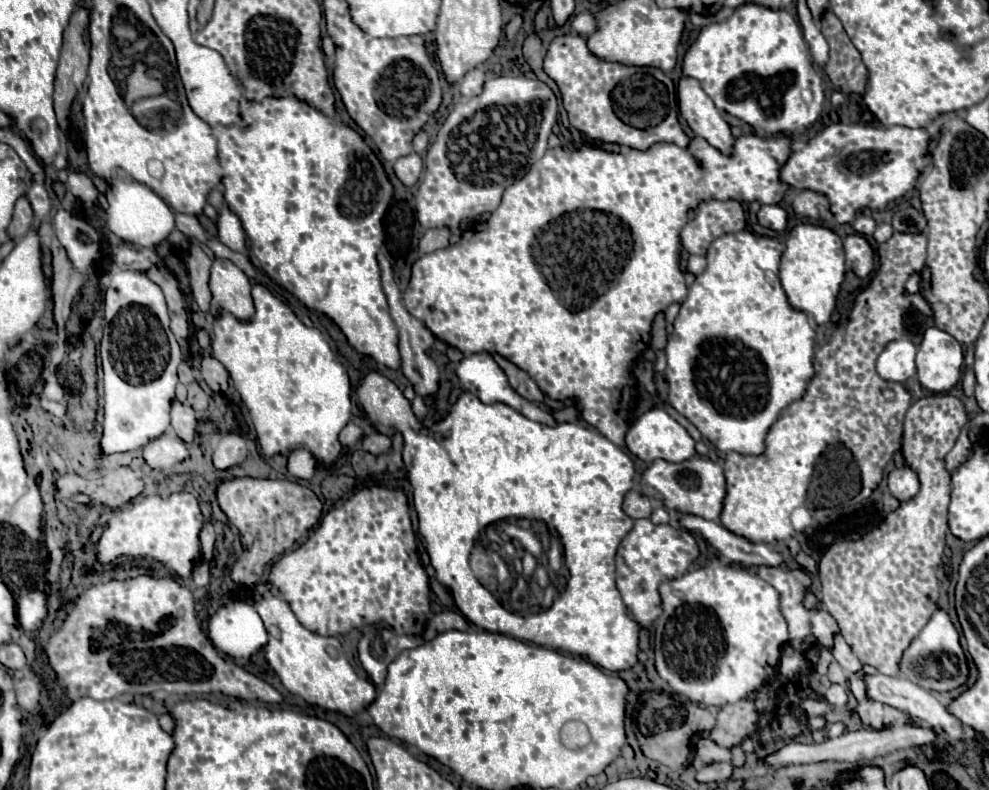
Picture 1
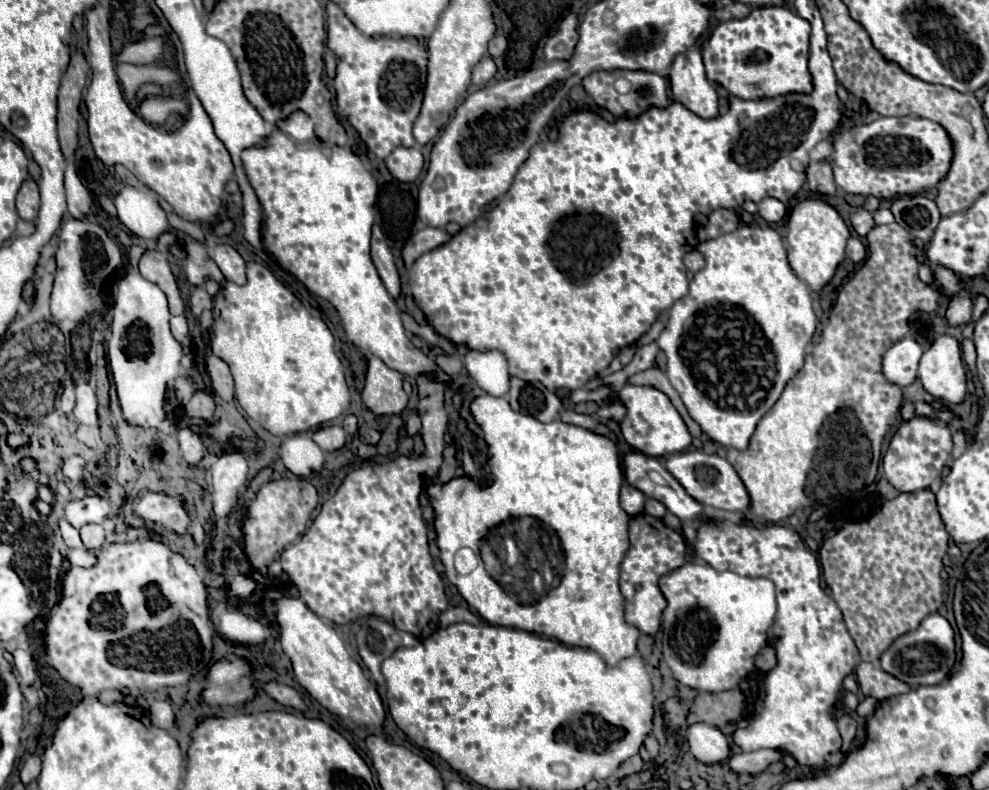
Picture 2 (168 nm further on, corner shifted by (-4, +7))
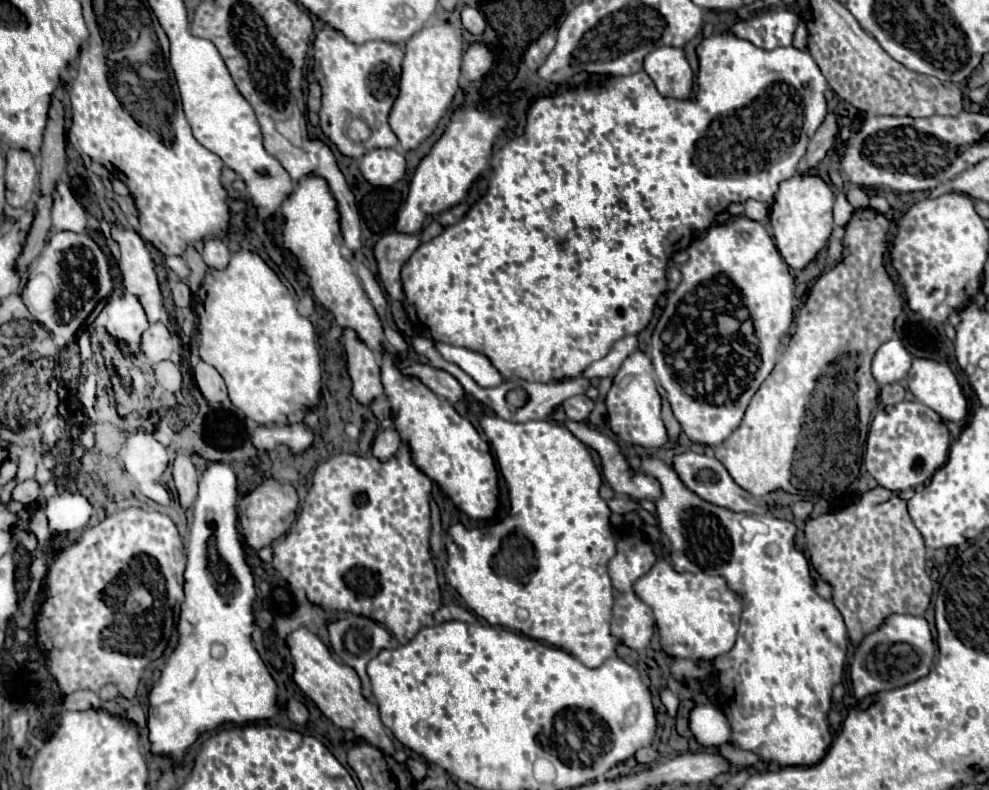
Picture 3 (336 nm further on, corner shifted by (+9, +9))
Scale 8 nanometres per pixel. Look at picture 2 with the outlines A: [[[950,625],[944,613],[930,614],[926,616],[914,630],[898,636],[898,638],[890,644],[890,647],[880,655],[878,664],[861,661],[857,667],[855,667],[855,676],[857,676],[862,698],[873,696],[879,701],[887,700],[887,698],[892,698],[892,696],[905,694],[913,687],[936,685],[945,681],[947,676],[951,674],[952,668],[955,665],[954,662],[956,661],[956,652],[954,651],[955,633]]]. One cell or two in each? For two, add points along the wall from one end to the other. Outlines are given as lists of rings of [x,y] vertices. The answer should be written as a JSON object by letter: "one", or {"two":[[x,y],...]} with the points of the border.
{"A":{"two":[[878,664],[886,672],[904,681],[911,688]]}}

